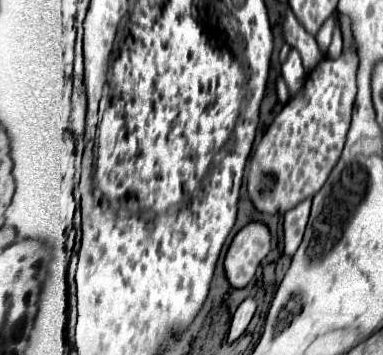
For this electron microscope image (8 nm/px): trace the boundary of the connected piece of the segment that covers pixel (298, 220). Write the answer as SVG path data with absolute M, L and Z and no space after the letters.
M306 199L284 215L284 255L294 255L302 241L310 215L310 203L312 199Z

